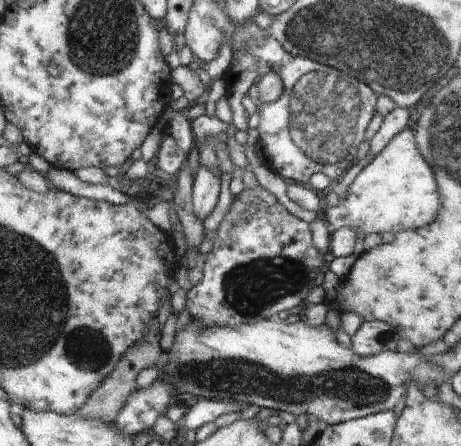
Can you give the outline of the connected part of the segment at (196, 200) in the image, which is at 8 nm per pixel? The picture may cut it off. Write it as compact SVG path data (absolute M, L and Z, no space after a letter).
M200 166L194 175L193 188L191 189L191 200L193 201L194 213L202 220L206 219L210 213L212 213L216 203L218 203L218 194L220 193L220 176L222 174L221 168L220 173L214 173L207 167Z

